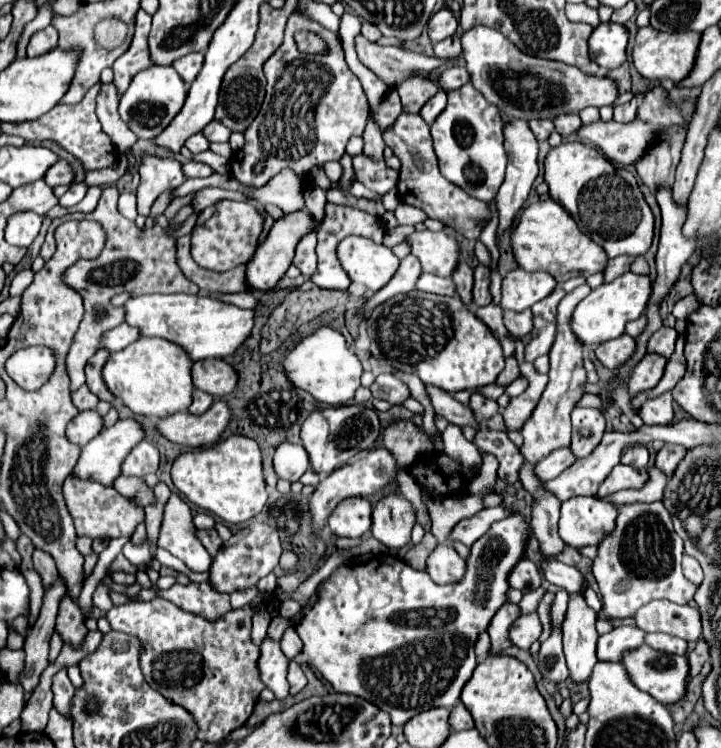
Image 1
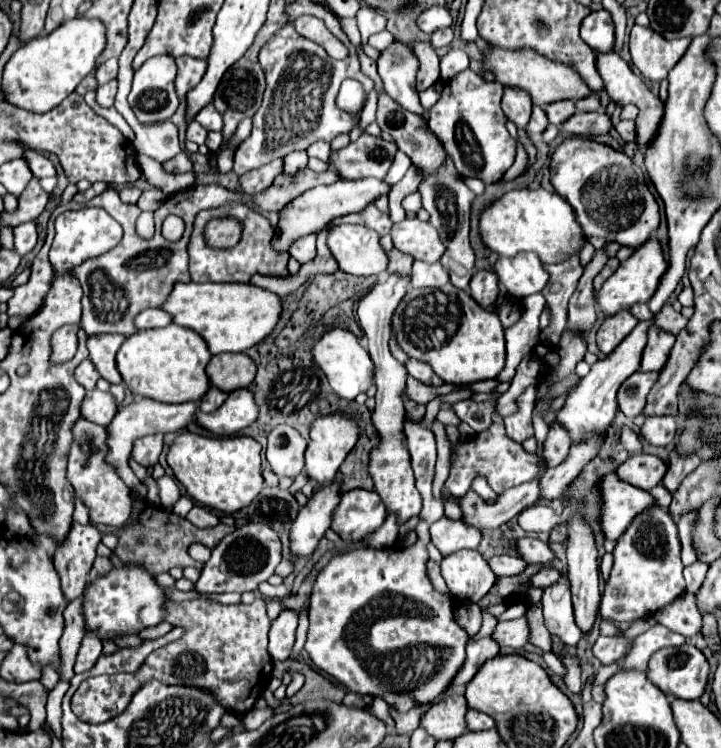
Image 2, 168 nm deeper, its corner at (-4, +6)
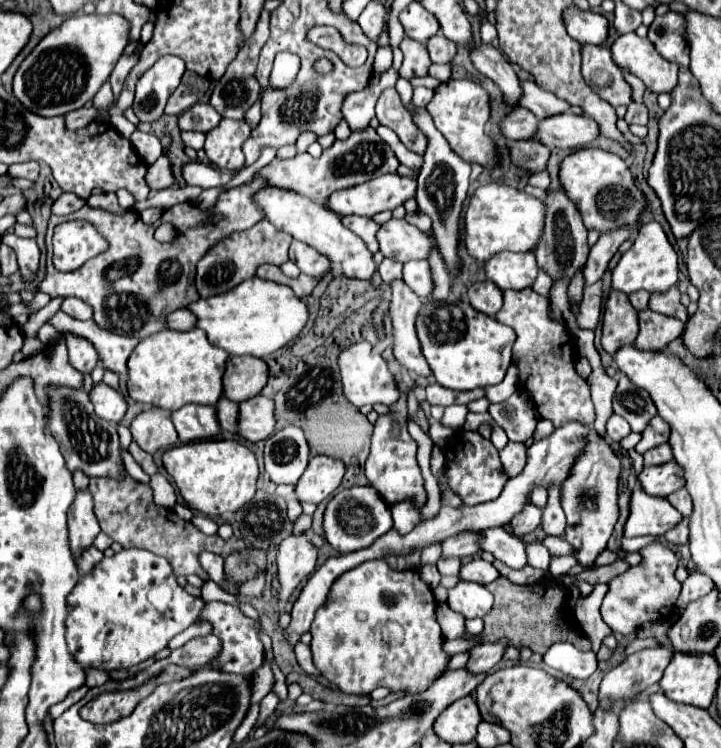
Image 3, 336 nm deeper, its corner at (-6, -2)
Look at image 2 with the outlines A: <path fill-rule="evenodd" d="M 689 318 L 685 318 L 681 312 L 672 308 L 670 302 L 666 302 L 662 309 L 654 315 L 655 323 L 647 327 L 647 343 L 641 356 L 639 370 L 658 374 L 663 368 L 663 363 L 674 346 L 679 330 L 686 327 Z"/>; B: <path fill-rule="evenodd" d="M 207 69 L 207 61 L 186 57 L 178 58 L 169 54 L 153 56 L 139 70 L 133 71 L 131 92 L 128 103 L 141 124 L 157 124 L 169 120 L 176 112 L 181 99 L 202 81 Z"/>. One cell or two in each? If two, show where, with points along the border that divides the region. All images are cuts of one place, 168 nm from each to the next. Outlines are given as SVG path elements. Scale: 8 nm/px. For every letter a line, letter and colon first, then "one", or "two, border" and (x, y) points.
A: two, border (654, 323), (665, 329), (675, 335)
B: two, border (175, 59), (176, 75), (173, 84), (174, 91), (180, 99)

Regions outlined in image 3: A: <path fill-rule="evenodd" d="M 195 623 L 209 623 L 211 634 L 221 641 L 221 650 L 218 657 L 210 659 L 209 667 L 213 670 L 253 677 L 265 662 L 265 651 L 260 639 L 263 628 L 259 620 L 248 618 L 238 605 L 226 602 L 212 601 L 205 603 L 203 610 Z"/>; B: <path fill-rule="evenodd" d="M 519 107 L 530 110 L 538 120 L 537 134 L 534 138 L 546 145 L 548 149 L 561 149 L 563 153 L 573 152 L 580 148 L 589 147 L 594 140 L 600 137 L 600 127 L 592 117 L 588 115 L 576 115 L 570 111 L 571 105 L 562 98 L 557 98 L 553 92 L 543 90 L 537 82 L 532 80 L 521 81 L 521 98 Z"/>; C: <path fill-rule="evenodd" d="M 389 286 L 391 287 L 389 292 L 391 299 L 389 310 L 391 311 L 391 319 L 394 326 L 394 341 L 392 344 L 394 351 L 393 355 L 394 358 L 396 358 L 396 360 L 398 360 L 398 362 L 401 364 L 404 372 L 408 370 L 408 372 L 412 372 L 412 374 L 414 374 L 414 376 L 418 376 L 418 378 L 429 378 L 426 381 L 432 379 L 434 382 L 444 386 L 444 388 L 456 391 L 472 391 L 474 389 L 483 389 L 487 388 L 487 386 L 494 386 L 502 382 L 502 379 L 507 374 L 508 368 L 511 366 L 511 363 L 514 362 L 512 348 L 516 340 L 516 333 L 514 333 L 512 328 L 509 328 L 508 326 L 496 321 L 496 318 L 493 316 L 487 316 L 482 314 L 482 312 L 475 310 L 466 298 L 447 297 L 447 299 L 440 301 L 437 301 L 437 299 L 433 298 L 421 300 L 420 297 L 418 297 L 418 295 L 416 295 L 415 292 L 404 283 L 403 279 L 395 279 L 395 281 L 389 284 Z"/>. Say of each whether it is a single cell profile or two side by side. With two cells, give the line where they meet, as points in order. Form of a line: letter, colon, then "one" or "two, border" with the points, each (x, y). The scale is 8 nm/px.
A: one
B: two, border (569, 111), (552, 114), (549, 117), (540, 119)
C: two, border (424, 300), (415, 316), (414, 328), (421, 354), (431, 369), (432, 378)

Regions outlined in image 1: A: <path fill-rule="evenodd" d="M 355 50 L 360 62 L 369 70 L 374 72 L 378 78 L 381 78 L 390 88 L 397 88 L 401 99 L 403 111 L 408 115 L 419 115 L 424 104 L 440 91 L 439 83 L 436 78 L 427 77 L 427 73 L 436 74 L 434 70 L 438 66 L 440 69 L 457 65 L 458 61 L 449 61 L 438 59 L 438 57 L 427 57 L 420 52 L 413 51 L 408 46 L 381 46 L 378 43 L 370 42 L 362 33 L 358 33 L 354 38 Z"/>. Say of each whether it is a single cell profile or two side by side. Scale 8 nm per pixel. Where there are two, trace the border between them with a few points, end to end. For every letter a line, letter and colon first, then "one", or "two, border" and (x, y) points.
A: two, border (425, 74), (415, 73), (407, 77), (397, 87)

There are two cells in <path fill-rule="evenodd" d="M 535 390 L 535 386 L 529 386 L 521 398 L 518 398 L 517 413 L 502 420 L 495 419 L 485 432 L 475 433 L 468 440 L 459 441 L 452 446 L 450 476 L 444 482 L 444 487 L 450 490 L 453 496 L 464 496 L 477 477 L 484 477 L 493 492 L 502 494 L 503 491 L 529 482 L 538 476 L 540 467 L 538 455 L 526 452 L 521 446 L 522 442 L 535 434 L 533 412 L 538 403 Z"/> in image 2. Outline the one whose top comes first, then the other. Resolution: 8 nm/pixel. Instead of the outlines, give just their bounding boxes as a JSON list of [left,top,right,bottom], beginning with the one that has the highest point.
[[503,386,535,444],[444,419,539,496]]

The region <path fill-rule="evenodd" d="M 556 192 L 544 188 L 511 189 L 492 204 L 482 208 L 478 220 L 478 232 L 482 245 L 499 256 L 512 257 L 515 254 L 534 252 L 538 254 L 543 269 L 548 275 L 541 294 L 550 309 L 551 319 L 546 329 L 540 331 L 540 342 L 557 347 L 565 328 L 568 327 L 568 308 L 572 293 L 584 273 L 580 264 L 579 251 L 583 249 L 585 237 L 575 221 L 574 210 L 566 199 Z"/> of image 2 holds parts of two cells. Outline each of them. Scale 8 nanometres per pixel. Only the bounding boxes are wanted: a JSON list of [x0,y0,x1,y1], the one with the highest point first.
[[478,188,585,263],[539,253,584,347]]

